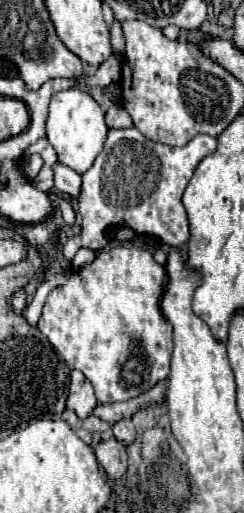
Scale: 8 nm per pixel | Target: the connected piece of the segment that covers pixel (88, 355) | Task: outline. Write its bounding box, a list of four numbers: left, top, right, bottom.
[38,245,172,403]

